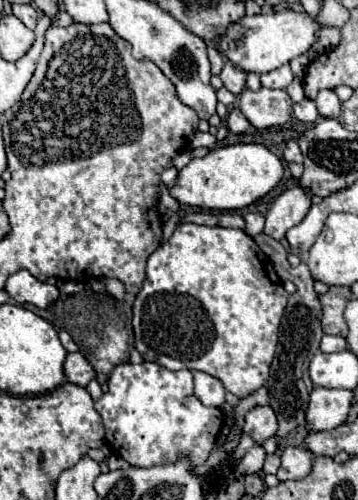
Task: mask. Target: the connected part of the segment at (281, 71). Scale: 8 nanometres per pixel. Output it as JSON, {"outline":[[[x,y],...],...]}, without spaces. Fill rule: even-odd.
{"outline":[[[283,65],[275,71],[267,71],[261,75],[261,85],[269,89],[286,89],[287,85],[293,81],[294,75],[291,73],[289,65]]]}

